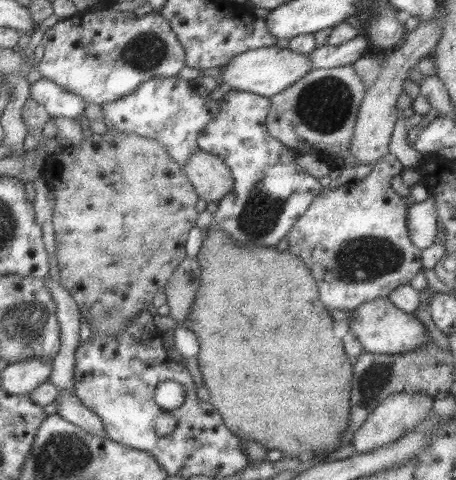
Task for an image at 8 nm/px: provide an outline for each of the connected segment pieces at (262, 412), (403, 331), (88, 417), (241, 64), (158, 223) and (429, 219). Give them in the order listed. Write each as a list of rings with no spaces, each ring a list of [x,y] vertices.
[[[217,226],[207,228],[203,235],[200,249],[196,255],[200,268],[201,284],[195,293],[191,310],[182,321],[182,325],[197,337],[198,351],[195,357],[202,376],[202,382],[210,396],[208,401],[220,414],[224,425],[235,436],[260,442],[268,450],[280,450],[283,455],[288,457],[306,457],[307,454],[313,454],[317,451],[332,452],[336,450],[338,440],[348,423],[348,398],[351,388],[352,363],[344,353],[342,339],[333,335],[331,330],[332,318],[329,315],[328,309],[319,300],[317,284],[313,281],[309,269],[299,257],[296,257],[289,250],[279,251],[274,247],[260,247],[249,244],[243,246],[241,243],[235,242]]]
[[[387,297],[368,300],[352,311],[346,311],[346,316],[349,318],[348,332],[357,339],[365,352],[379,355],[401,354],[431,341],[426,328],[416,315],[399,310]]]
[[[59,391],[58,395],[54,398],[56,408],[55,412],[71,422],[75,426],[82,428],[89,434],[95,436],[105,437],[99,417],[91,412],[86,406],[83,406],[74,393],[69,391]]]
[[[276,44],[271,47],[247,50],[233,56],[222,68],[222,83],[229,85],[231,90],[252,92],[270,99],[274,94],[303,78],[311,70],[311,63],[309,63],[308,55],[292,52],[287,46]]]
[[[110,128],[104,134],[86,134],[83,142],[75,146],[67,145],[63,148],[52,148],[48,152],[41,177],[53,189],[56,203],[52,214],[52,227],[54,230],[56,265],[58,266],[59,284],[65,288],[79,307],[80,316],[86,318],[92,334],[117,334],[124,329],[142,310],[147,310],[153,296],[164,291],[175,267],[186,257],[183,245],[187,240],[189,228],[195,225],[197,218],[196,202],[198,196],[191,183],[184,175],[182,168],[161,148],[155,140],[141,138],[133,133],[124,133]]]
[[[430,195],[425,201],[410,202],[406,210],[406,231],[411,244],[423,250],[433,244],[437,234],[437,216]]]

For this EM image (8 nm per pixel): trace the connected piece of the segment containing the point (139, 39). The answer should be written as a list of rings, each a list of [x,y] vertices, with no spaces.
[[[105,6],[99,11],[74,13],[69,18],[55,22],[43,34],[42,45],[43,55],[36,68],[41,77],[51,80],[67,92],[80,96],[85,103],[92,102],[98,105],[126,97],[147,80],[175,77],[186,66],[183,48],[167,20],[163,19],[157,10],[135,16],[131,11],[118,12]]]

